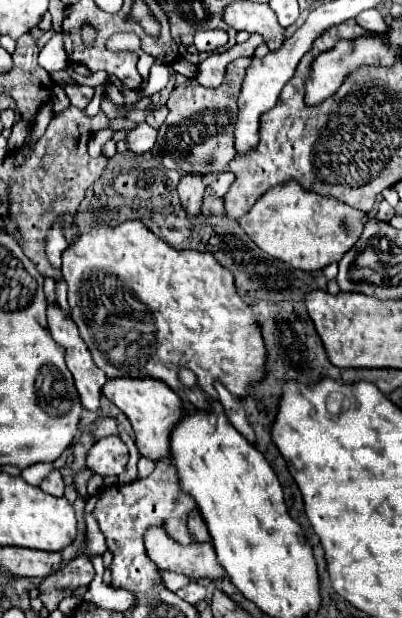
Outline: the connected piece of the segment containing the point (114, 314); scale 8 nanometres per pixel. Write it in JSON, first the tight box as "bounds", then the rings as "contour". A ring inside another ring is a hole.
{"bounds":[62,221,266,411],"contour":[[[126,221],[116,227],[94,225],[64,251],[62,275],[68,283],[68,303],[80,337],[108,379],[160,379],[174,391],[178,389],[180,397],[194,409],[202,411],[208,411],[210,399],[216,397],[216,379],[238,399],[248,395],[248,385],[264,379],[266,347],[258,321],[252,309],[240,299],[230,271],[210,253],[176,251],[152,235],[140,221]],[[182,367],[196,375],[196,389],[188,389],[180,383],[178,371]]]}

